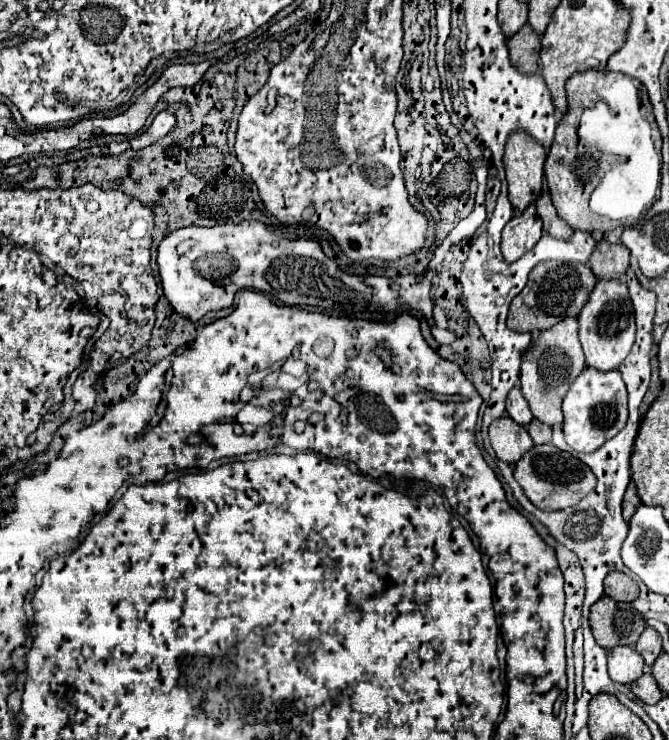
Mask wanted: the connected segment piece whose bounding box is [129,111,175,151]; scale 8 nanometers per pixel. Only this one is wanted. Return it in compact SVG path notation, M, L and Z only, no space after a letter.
M161 111L153 119L153 123L151 123L151 127L147 131L143 131L141 135L135 135L133 139L129 139L129 147L135 149L135 151L145 149L147 145L153 145L155 141L163 139L173 127L175 127L175 115L171 115L169 111Z

